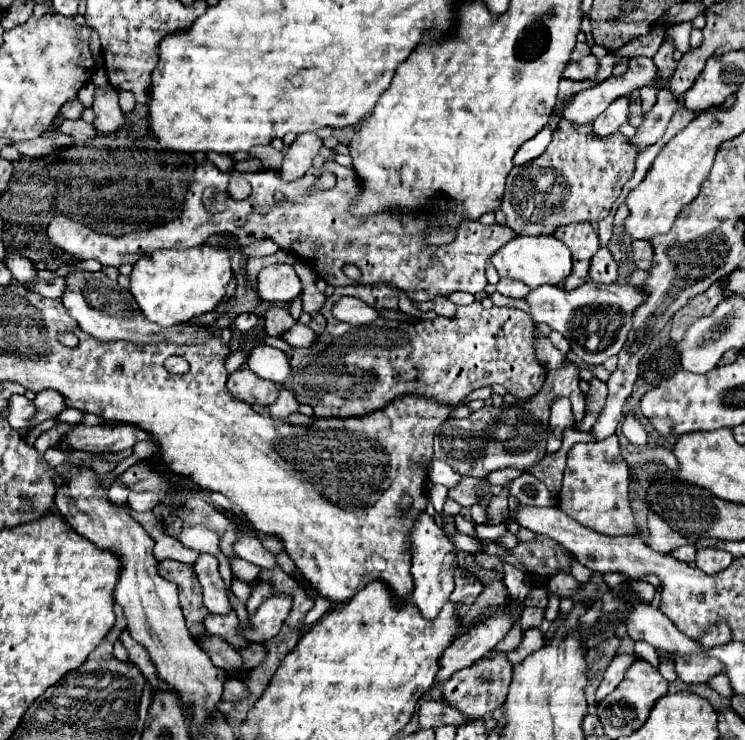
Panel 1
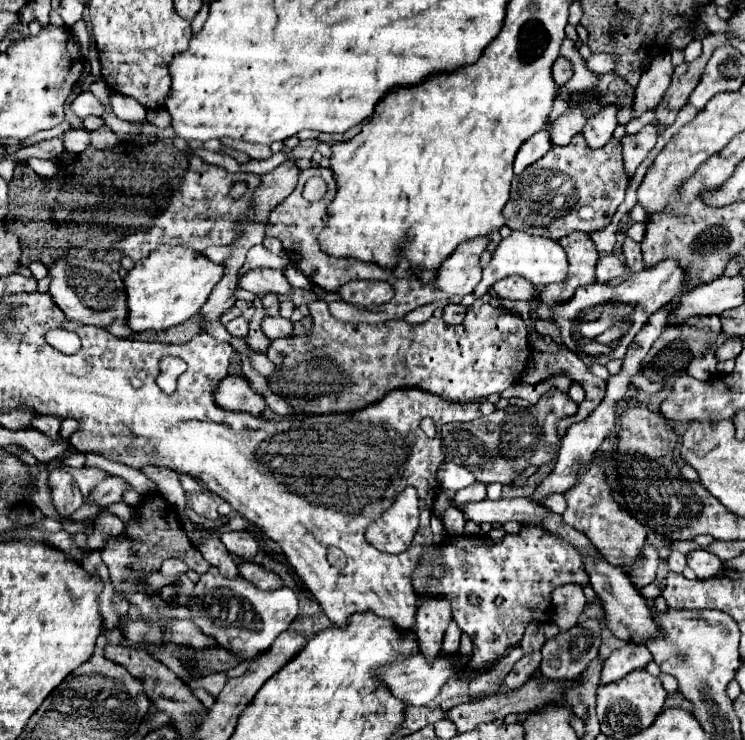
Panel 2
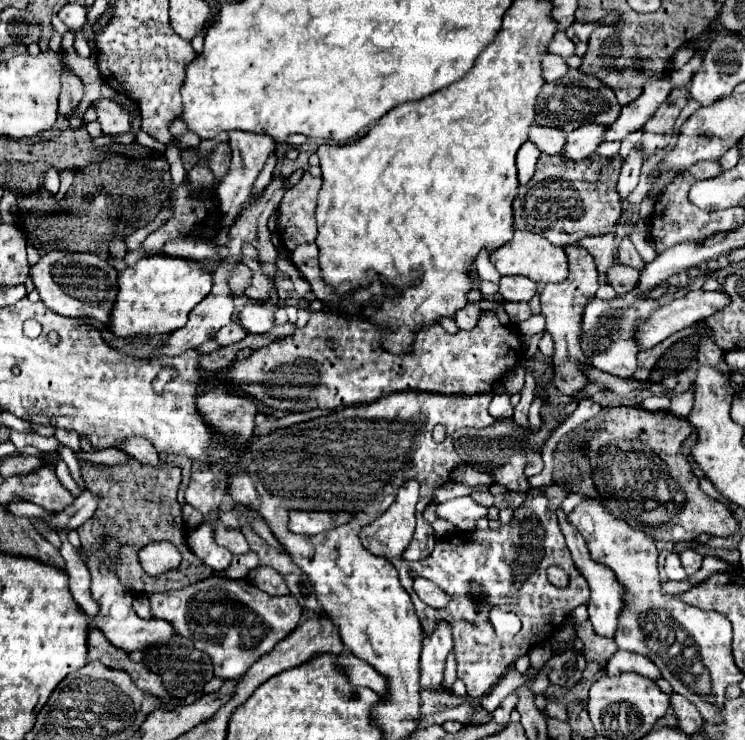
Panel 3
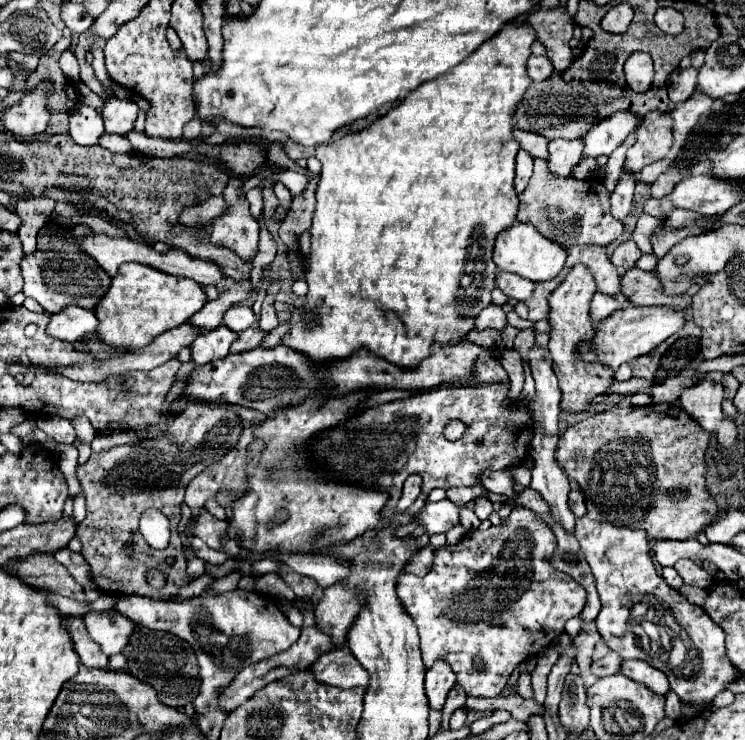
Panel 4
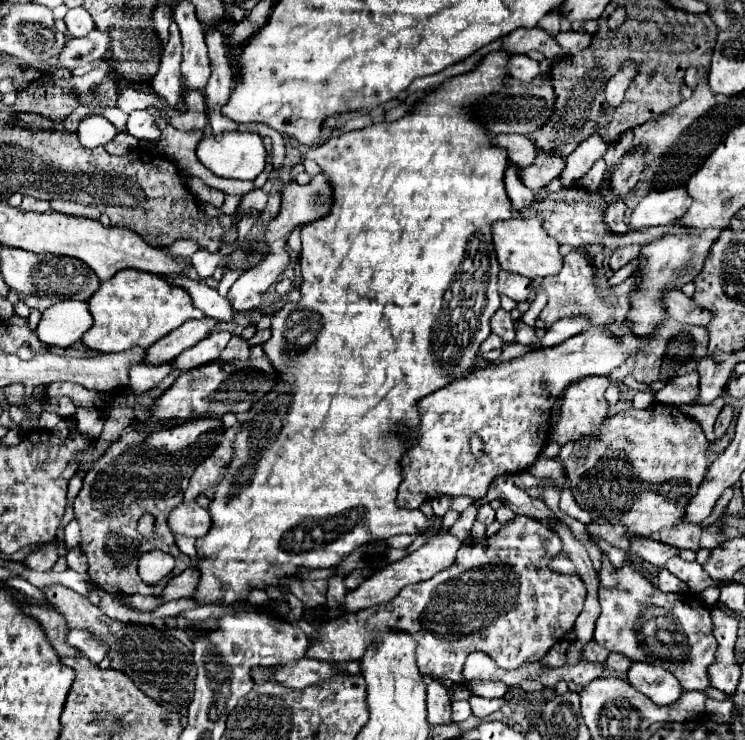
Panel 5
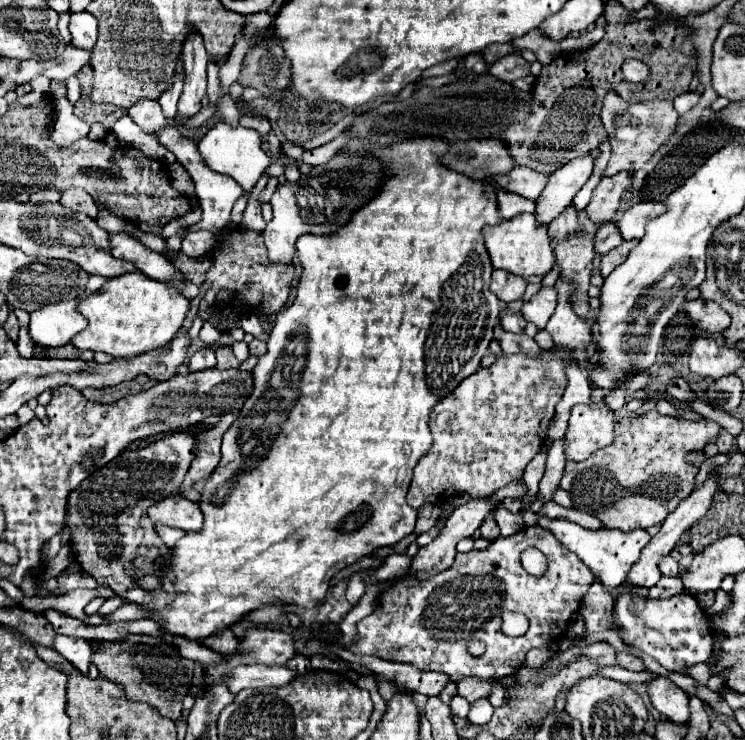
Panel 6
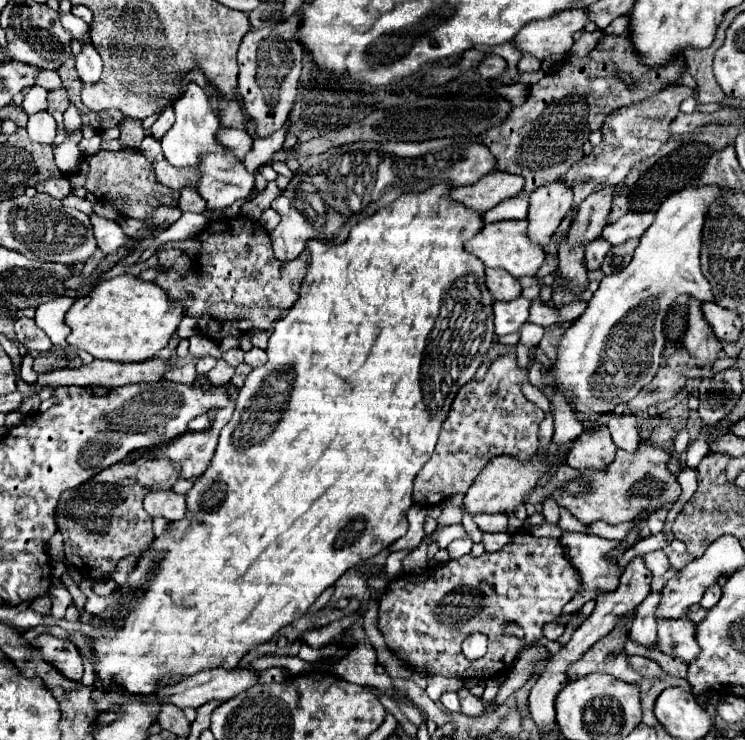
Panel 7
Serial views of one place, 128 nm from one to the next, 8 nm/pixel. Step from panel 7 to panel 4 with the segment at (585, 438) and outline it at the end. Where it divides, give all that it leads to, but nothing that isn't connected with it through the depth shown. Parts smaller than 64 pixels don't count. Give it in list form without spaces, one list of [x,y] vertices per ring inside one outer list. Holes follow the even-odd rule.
[[[578,264],[570,270],[566,280],[550,296],[550,326],[552,326],[552,330],[550,330],[548,350],[552,354],[554,372],[556,372],[558,382],[560,382],[560,392],[562,392],[560,406],[564,412],[570,412],[570,414],[586,412],[588,406],[592,404],[592,400],[598,394],[606,394],[612,380],[614,380],[612,368],[606,368],[602,364],[582,362],[580,354],[578,354],[578,346],[584,340],[590,340],[594,336],[594,332],[592,332],[594,328],[592,328],[590,318],[588,318],[590,300],[594,294],[596,294],[596,284],[594,284],[588,268]]]

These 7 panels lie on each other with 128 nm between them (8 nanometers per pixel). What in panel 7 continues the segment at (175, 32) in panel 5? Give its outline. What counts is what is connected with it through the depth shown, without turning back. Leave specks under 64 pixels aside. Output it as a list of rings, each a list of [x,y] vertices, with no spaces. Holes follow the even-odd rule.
[[[170,106],[170,108],[166,108],[166,110],[158,116],[158,120],[152,124],[152,128],[150,128],[152,138],[162,140],[162,136],[172,128],[172,124],[174,124],[174,108]]]

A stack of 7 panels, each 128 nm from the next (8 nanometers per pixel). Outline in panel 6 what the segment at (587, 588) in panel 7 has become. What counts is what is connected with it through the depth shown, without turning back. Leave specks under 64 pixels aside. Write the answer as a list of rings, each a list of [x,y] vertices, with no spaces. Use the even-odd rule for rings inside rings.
[[[538,518],[538,524],[546,530],[550,530],[570,552],[574,552],[580,562],[584,562],[590,572],[594,574],[594,580],[602,582],[602,586],[606,590],[614,590],[618,588],[626,574],[630,572],[632,564],[638,560],[640,556],[640,550],[650,542],[650,534],[646,530],[632,530],[632,532],[616,532],[616,530],[608,530],[608,528],[602,528],[602,530],[586,530],[570,520],[548,520],[548,518]]]

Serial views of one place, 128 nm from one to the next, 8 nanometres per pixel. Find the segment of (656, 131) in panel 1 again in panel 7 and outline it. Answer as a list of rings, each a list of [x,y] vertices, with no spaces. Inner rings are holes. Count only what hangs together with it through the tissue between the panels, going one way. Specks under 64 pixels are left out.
[[[602,238],[588,242],[588,244],[586,244],[586,260],[584,260],[586,268],[588,268],[588,270],[598,270],[600,264],[602,264],[602,260],[604,260],[604,256],[606,256],[606,252],[608,252],[610,248],[612,248],[612,246],[610,246],[606,240],[602,240]]]

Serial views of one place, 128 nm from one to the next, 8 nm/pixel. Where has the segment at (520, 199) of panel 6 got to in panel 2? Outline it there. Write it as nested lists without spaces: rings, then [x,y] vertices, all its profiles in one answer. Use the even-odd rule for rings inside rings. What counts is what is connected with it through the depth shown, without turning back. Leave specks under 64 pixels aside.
[[[546,128],[544,132],[538,132],[536,136],[532,136],[532,140],[526,140],[520,146],[516,160],[514,160],[514,172],[520,174],[524,168],[528,168],[536,160],[540,160],[550,148],[552,148],[552,142],[550,142],[550,134],[548,134],[548,128]]]

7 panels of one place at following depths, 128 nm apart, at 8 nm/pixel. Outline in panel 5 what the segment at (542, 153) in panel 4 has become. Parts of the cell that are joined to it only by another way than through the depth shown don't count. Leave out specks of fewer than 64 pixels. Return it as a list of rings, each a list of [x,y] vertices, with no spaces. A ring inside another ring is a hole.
[[[520,134],[494,136],[490,140],[490,144],[498,146],[498,148],[504,148],[508,152],[510,166],[516,166],[516,168],[526,168],[536,158],[536,146],[534,146],[534,142],[530,138],[526,138],[526,136],[520,136]]]

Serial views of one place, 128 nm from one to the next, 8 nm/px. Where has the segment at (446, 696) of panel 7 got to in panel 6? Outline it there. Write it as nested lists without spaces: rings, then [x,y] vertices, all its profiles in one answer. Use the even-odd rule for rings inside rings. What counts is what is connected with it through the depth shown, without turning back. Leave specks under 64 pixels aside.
[[[454,696],[454,698],[452,698],[452,702],[450,702],[450,708],[452,708],[452,712],[454,712],[456,716],[466,718],[470,704],[468,704],[468,700],[464,700],[462,696]]]

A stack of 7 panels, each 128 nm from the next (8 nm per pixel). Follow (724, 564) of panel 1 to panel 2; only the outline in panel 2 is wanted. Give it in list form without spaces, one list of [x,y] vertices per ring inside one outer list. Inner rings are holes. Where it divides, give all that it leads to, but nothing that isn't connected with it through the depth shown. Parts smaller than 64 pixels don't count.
[[[706,550],[690,552],[688,554],[688,566],[696,572],[696,576],[700,580],[710,578],[710,576],[716,576],[722,570],[722,562],[714,554],[710,554]]]

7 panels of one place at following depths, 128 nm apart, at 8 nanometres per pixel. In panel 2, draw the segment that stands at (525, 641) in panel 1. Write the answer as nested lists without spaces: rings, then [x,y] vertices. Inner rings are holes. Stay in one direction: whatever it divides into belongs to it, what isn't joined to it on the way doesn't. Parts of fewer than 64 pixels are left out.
[[[534,652],[530,656],[524,656],[520,662],[516,662],[514,670],[506,676],[504,684],[508,690],[518,690],[524,682],[528,682],[540,668],[540,652]]]

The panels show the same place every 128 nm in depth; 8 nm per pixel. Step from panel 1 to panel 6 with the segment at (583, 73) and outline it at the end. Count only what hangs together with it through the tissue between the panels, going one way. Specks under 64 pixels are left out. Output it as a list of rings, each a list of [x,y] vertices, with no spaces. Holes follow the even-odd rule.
[[[508,54],[500,60],[496,60],[488,70],[492,76],[496,76],[504,82],[514,82],[514,80],[526,78],[530,74],[530,64],[520,54]]]

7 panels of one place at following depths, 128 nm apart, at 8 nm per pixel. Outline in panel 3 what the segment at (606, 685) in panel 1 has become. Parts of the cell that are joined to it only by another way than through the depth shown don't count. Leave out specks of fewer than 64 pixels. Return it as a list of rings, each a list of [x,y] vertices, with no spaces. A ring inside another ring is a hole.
[[[618,650],[610,658],[610,662],[606,664],[606,674],[618,676],[618,674],[624,674],[624,672],[634,672],[634,674],[640,674],[640,676],[650,678],[650,680],[662,678],[660,676],[660,670],[648,658],[644,658],[640,654],[632,654],[632,652]]]

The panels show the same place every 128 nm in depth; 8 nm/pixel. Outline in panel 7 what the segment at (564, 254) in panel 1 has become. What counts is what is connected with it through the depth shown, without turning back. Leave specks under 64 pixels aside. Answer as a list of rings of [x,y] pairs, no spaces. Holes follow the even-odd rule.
[[[504,220],[504,222],[492,222],[486,224],[468,244],[468,252],[472,252],[476,258],[480,258],[484,262],[484,266],[488,268],[504,268],[508,270],[514,278],[522,278],[522,276],[536,276],[538,268],[542,266],[546,254],[540,246],[532,244],[526,236],[526,220]]]

